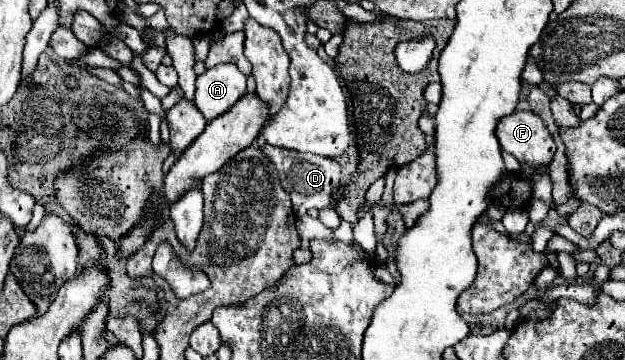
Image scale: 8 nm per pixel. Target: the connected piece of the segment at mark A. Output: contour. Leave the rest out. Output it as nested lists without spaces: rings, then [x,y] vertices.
[[[223,63],[207,69],[197,77],[195,105],[205,115],[207,121],[227,113],[245,93],[247,77],[239,71],[237,65]]]

